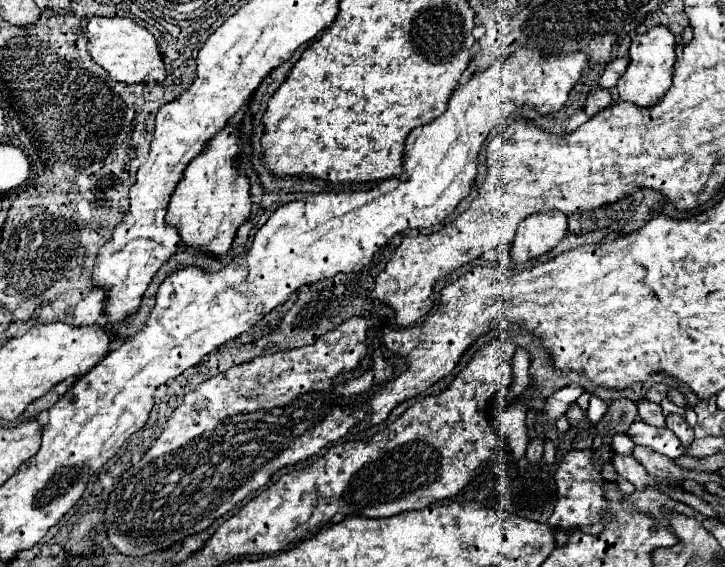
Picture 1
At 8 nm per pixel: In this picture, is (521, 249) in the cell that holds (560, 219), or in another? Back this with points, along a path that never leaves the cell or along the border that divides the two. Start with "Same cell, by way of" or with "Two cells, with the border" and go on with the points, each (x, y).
Same cell, by way of (521, 247)

